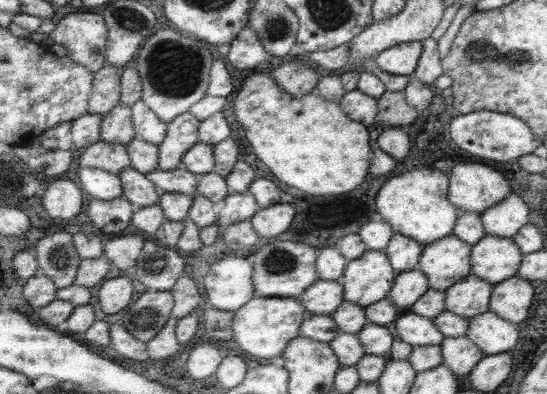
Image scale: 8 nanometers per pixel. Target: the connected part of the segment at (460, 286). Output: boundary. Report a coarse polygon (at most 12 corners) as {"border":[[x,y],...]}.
{"border":[[469,272],[444,290],[444,310],[488,311],[492,283]]}

